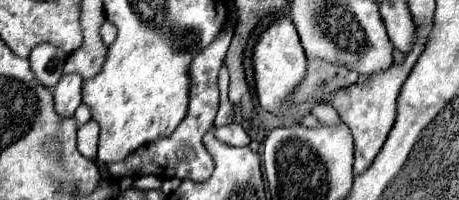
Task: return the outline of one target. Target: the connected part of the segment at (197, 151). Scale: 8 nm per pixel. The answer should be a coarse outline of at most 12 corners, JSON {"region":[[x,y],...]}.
{"region":[[223,30],[191,60],[189,108],[169,138],[105,168],[111,178],[153,174],[207,180],[203,136],[219,104],[217,72],[233,38]]}

